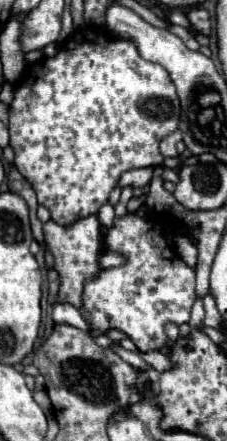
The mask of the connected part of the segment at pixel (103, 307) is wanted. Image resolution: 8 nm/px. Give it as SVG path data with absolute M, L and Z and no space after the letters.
M125 214L113 220L105 236L105 250L119 252L127 260L123 266L105 268L93 280L85 282L81 316L89 324L93 338L109 330L121 330L139 348L139 352L161 350L167 342L163 326L167 322L189 322L189 312L195 302L195 270L189 268L179 252L173 252L167 236L167 218Z

